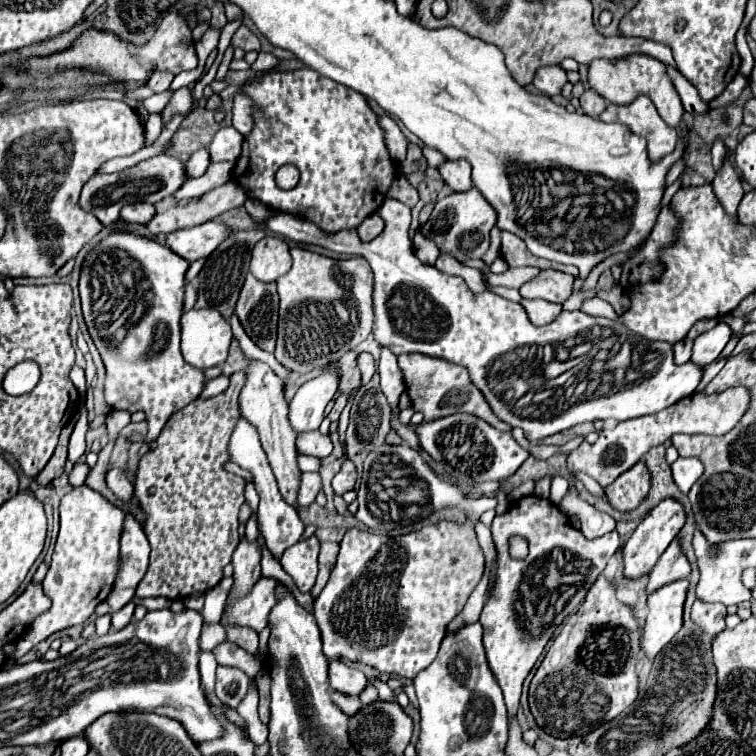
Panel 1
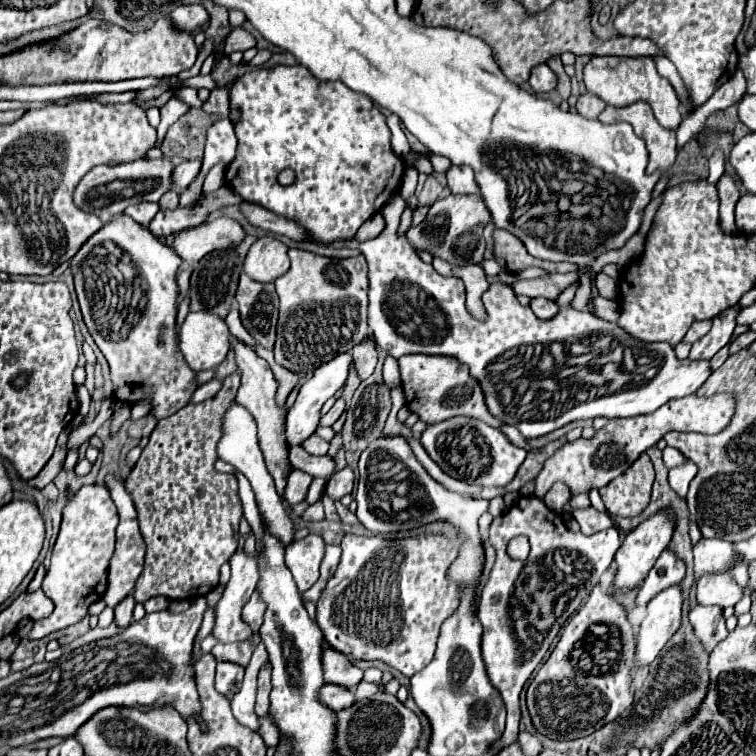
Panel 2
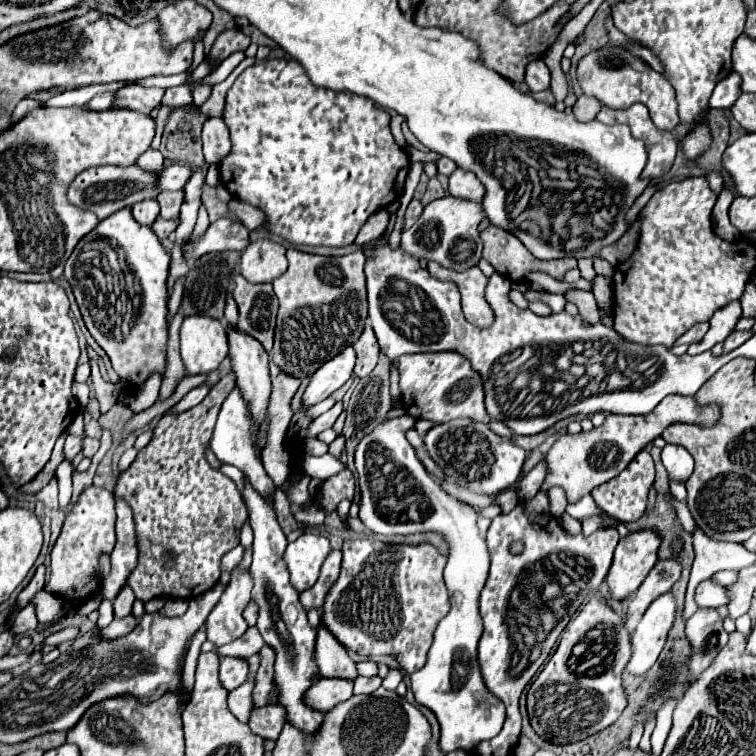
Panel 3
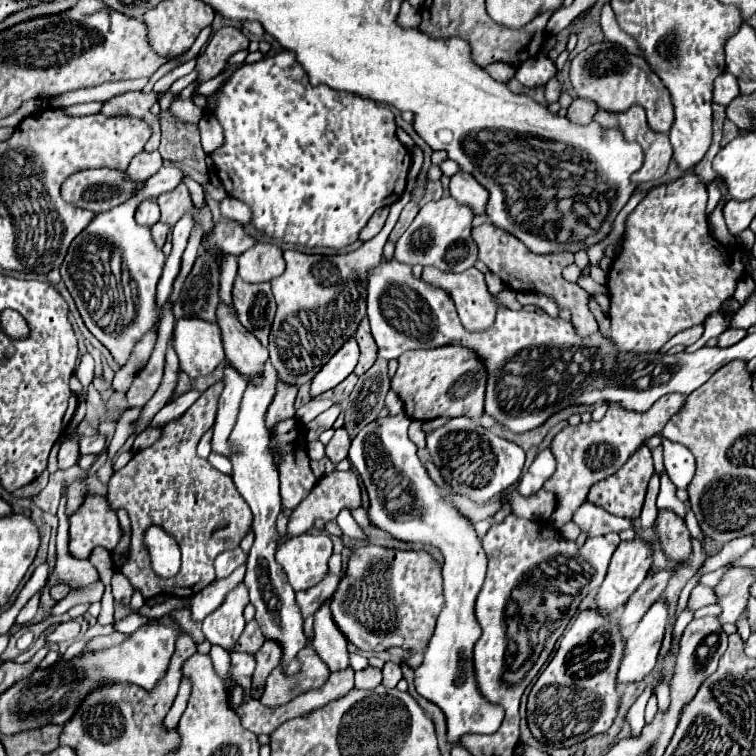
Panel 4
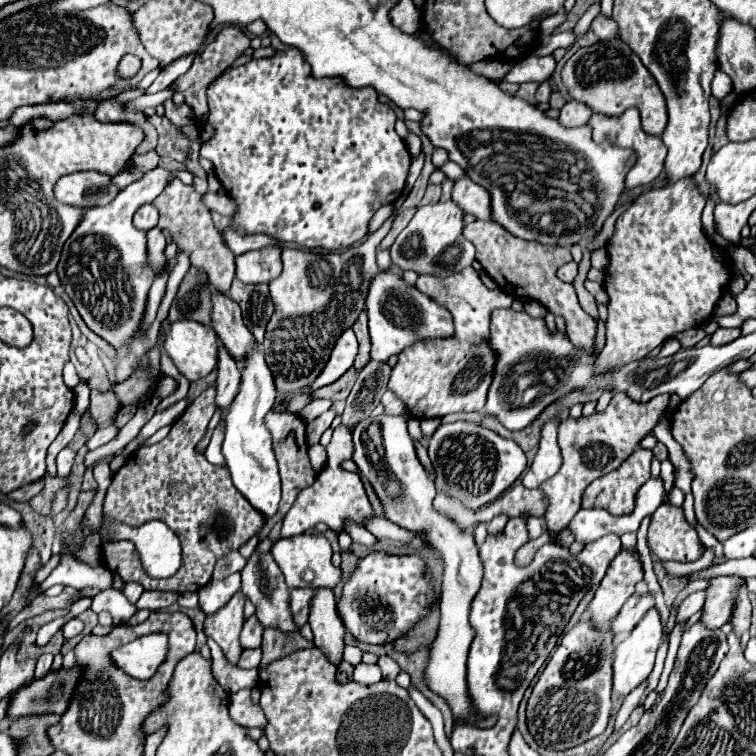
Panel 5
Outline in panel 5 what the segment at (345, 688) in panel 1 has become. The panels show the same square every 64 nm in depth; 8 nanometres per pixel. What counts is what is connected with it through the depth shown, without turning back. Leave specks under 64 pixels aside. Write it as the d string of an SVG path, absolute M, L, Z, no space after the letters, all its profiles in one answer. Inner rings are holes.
M314 588L308 622L314 632L314 644L338 666L342 662L344 624L338 616L332 588Z

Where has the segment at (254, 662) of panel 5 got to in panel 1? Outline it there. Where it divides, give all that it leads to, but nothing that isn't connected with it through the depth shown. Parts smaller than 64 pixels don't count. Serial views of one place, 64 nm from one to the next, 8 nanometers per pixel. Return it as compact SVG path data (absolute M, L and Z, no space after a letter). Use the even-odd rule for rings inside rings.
M218 666L218 678L216 678L216 696L228 704L228 706L238 706L238 702L244 698L248 688L248 676L230 666Z

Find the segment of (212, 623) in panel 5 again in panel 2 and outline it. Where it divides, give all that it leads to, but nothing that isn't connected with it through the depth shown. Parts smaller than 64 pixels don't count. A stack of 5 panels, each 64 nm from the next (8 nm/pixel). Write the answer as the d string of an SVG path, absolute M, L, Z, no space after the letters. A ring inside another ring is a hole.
M236 552L230 558L230 566L232 566L230 582L226 584L226 590L214 610L212 636L218 642L246 640L246 636L250 636L252 632L250 626L242 622L240 612L256 588L258 566L254 564L254 558L246 556L244 552Z

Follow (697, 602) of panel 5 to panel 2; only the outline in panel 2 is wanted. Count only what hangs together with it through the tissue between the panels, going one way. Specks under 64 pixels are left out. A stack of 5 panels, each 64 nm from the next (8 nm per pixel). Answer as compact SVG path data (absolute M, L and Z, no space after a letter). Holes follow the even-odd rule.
M728 574L702 576L696 586L698 604L716 604L716 606L734 606L742 596L742 588L732 582Z

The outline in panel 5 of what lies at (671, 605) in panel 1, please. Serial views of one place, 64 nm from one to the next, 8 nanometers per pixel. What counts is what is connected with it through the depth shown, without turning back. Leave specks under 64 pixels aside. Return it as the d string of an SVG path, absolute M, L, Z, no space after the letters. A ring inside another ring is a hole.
M650 608L646 612L646 616L638 622L638 626L630 632L630 636L616 646L614 650L614 662L612 662L612 670L614 670L614 696L626 696L630 694L654 668L654 656L656 656L656 650L662 642L662 622L660 622L660 616L658 616L658 610L656 608Z

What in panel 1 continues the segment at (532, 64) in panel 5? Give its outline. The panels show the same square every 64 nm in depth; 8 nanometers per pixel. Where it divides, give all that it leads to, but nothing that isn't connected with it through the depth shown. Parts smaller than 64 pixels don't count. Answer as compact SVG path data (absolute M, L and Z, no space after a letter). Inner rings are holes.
M544 66L534 74L534 86L546 94L546 96L554 96L560 94L564 82L566 82L566 72L560 66Z

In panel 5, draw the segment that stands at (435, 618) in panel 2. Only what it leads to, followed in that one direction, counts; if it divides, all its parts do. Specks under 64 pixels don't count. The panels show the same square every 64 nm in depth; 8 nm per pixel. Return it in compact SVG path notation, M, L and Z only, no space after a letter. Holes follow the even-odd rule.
M370 554L358 562L354 576L344 584L342 600L338 602L338 614L358 640L368 644L386 644L398 640L406 630L410 630L412 624L426 614L432 600L432 584L418 554Z

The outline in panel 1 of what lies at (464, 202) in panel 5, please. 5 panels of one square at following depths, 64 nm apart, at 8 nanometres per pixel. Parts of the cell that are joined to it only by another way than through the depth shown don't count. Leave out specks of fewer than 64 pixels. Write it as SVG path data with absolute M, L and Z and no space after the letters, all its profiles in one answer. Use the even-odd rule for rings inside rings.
M460 160L460 162L444 162L440 166L440 174L442 174L444 182L454 192L466 192L466 190L472 188L470 164L466 164L466 160Z

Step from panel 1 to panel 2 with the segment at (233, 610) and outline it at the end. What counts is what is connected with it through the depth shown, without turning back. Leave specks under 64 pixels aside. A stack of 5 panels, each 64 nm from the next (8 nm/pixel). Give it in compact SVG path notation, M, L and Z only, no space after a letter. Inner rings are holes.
M252 594L252 598L248 600L248 604L244 606L242 610L242 620L252 628L252 630L258 630L260 624L262 624L262 612L264 612L264 604L260 600L258 594Z

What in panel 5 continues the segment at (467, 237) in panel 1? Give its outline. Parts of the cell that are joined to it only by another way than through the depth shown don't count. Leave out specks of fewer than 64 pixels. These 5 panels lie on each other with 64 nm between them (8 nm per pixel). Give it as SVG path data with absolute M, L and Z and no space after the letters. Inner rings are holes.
M452 200L420 206L410 224L398 234L398 238L390 246L390 258L392 264L398 266L398 272L414 270L418 276L430 274L446 278L470 266L474 262L476 250L474 244L462 236L462 214L464 212Z

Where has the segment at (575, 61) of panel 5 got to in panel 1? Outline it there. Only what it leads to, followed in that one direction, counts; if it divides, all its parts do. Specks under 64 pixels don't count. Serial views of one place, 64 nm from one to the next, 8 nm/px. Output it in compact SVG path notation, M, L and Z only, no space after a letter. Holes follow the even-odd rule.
M628 56L628 58L620 58L620 60L592 60L588 66L588 86L592 90L596 90L602 98L606 98L608 102L614 104L630 104L634 102L638 96L648 96L654 106L658 108L660 118L668 124L668 126L680 126L682 122L682 102L676 96L676 88L672 86L670 78L666 76L666 68L662 62L650 58L650 56Z

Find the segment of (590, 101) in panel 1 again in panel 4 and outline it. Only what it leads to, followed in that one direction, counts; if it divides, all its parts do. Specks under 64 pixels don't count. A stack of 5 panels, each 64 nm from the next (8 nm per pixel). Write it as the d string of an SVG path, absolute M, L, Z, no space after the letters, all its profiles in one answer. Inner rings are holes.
M574 98L574 102L568 106L566 118L574 124L590 124L594 114L596 114L598 106L590 100L582 100L582 98Z

